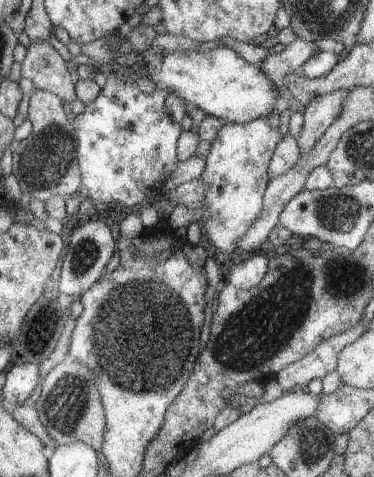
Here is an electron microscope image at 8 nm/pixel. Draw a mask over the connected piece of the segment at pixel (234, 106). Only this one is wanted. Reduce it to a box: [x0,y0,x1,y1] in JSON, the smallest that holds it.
[129,45,281,124]

